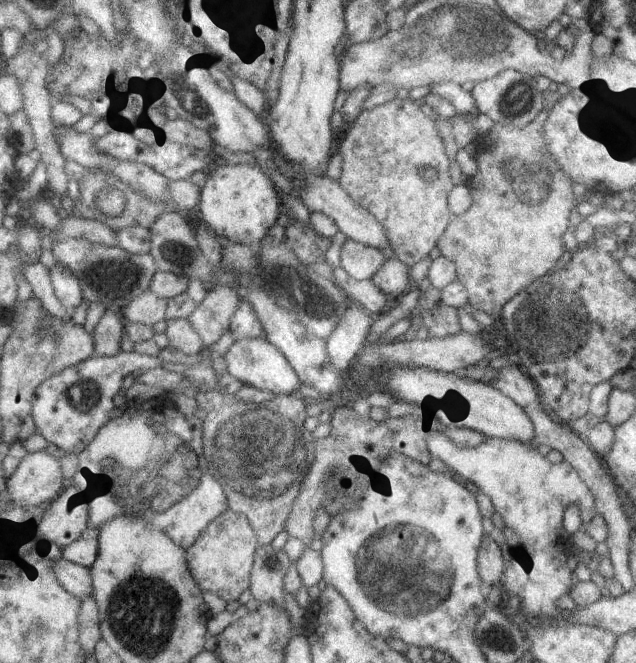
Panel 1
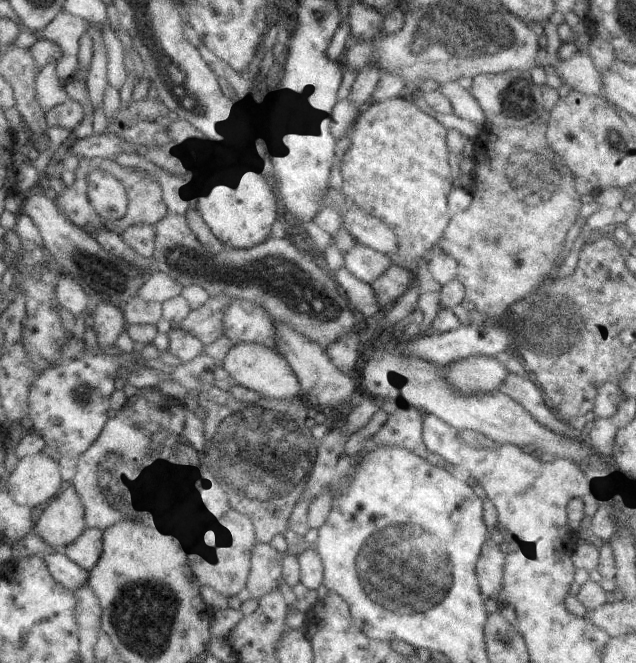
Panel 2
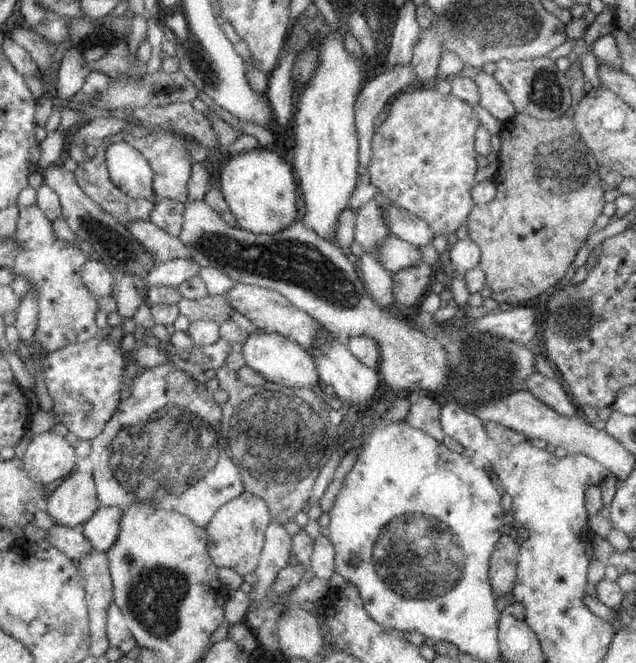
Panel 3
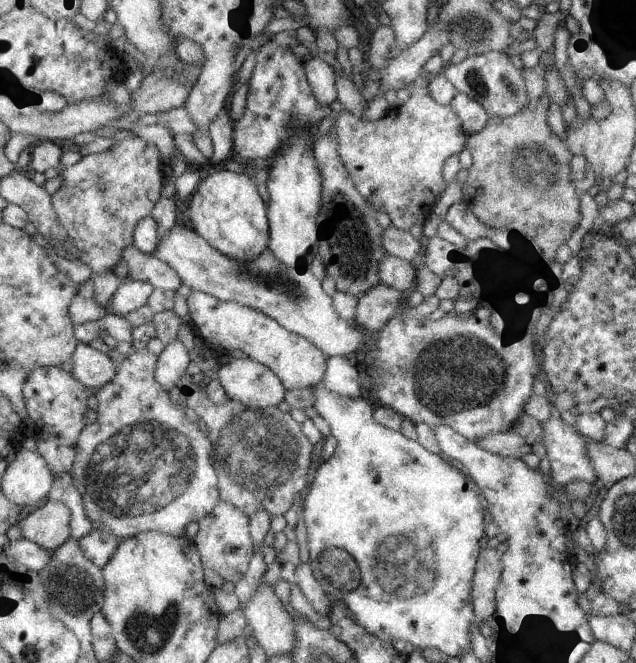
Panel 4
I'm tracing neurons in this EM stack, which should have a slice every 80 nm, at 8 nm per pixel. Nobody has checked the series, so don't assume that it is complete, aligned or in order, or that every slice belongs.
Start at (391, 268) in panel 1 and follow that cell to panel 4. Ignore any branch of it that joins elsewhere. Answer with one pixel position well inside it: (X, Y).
(377, 305)

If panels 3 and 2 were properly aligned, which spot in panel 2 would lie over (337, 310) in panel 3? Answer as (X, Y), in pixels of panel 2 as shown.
(316, 324)

